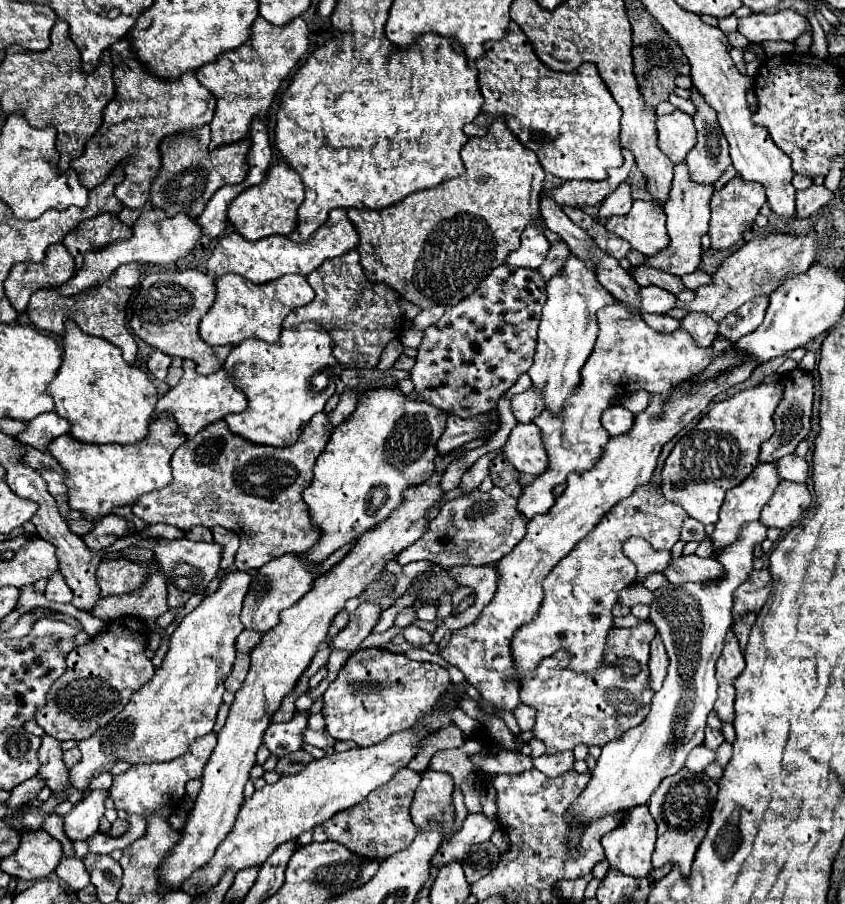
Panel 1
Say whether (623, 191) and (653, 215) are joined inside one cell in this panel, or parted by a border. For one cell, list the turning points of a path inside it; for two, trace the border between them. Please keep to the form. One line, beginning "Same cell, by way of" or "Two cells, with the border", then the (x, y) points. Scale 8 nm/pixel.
Two cells, with the border (602, 224), (606, 223), (607, 219), (611, 218), (612, 216), (628, 214), (628, 212), (631, 210), (633, 200)

